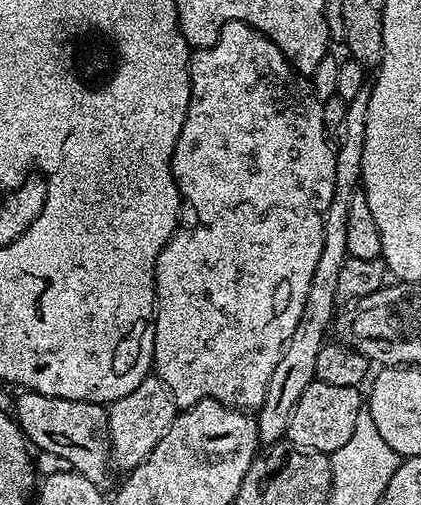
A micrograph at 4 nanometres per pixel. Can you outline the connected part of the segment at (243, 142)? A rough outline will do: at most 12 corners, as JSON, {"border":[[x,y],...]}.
{"border":[[249,22],[191,55],[155,265],[176,407],[258,411],[336,147]]}

